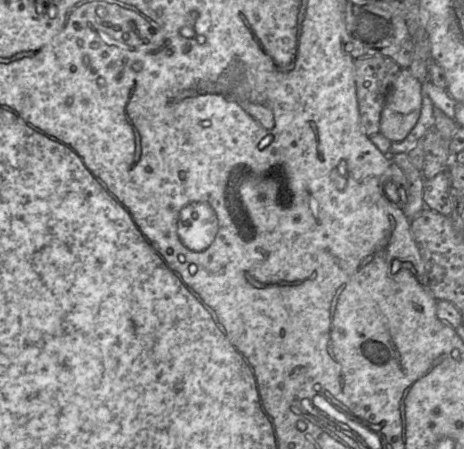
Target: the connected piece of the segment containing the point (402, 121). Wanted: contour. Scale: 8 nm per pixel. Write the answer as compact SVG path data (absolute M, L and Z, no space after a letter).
M402 68L393 82L382 110L380 133L391 142L404 140L416 125L422 107L422 83L409 70Z

